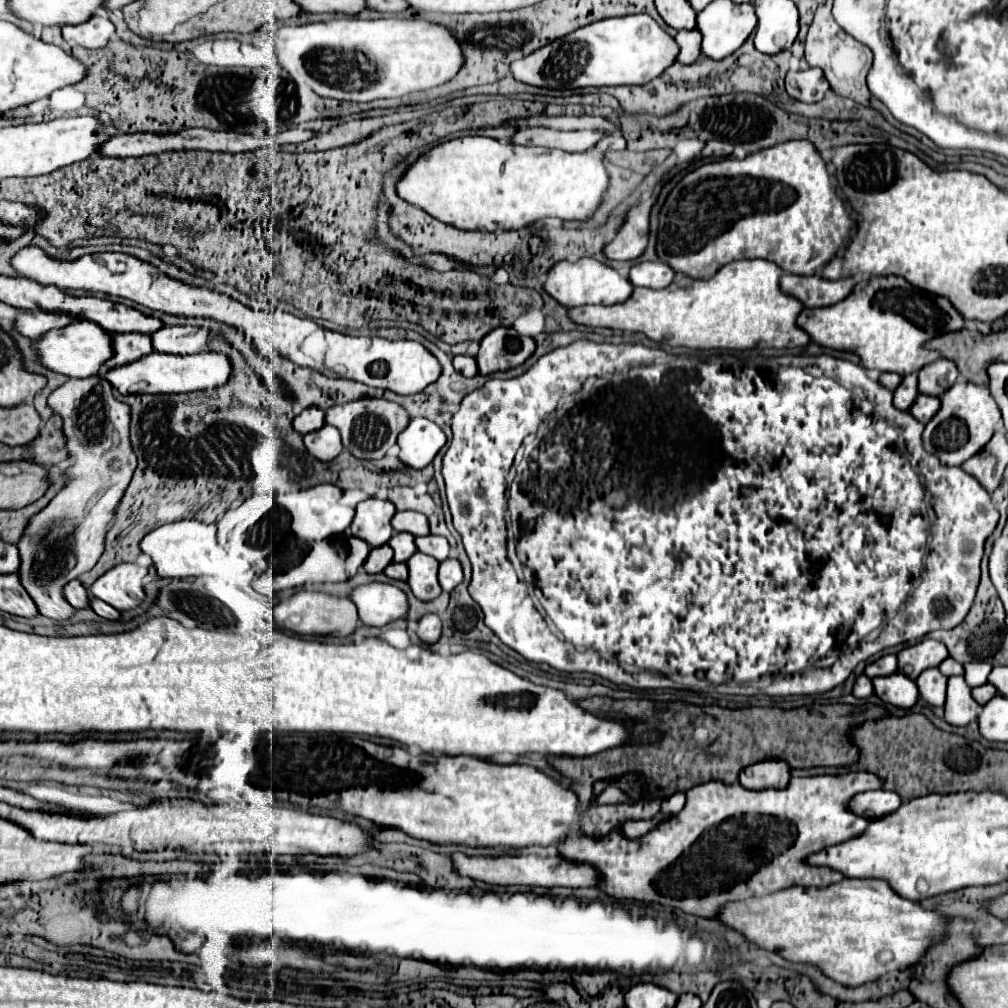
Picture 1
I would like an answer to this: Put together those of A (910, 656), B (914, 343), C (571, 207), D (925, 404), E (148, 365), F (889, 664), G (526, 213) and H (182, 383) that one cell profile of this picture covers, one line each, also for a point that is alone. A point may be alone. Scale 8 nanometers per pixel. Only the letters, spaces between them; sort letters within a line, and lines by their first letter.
A
B
C G
D
E H
F

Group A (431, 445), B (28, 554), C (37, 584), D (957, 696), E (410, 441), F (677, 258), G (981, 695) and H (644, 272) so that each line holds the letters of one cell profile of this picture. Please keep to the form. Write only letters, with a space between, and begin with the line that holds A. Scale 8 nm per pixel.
A E
B C
D
F
G
H

